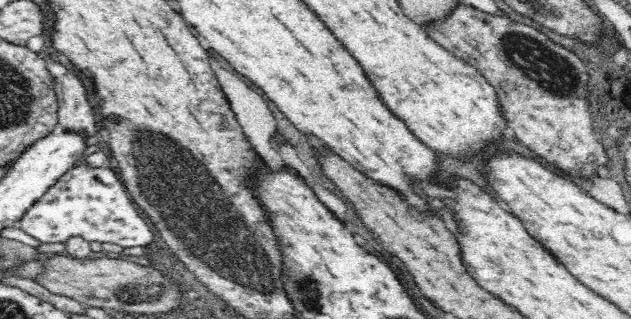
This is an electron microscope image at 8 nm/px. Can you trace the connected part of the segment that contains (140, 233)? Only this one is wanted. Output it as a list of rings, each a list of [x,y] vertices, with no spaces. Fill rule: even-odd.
[[[83,163],[79,167],[72,167],[52,185],[46,194],[35,202],[27,215],[17,223],[17,227],[41,241],[41,243],[63,243],[71,235],[80,235],[87,241],[99,243],[115,243],[121,247],[148,247],[153,241],[153,233],[147,226],[147,221],[141,211],[129,197],[126,187],[117,173],[110,167],[91,168]]]

